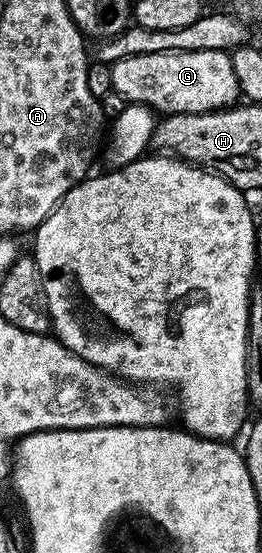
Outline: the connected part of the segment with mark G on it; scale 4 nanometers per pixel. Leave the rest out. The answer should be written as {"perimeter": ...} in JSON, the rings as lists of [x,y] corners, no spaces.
{"perimeter":[[[165,51],[149,55],[129,55],[111,66],[113,90],[129,103],[147,105],[159,115],[173,113],[208,113],[214,109],[232,108],[240,100],[237,75],[233,75],[233,63],[227,51]]]}

